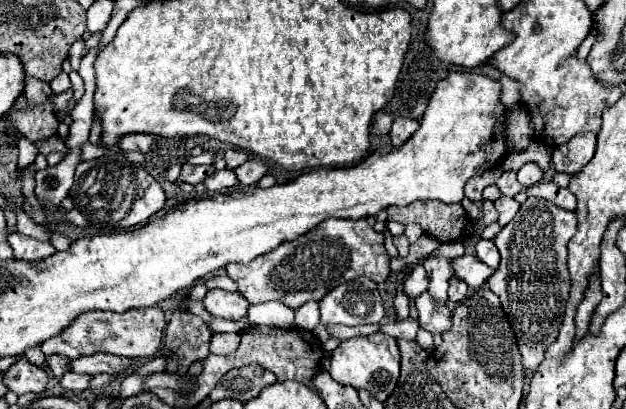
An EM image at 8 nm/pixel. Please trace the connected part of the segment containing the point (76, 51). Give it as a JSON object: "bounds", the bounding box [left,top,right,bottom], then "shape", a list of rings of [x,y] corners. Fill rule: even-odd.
{"bounds":[70,40,84,72],"shape":[[[76,40],[76,44],[70,48],[70,64],[72,64],[72,70],[78,72],[78,66],[80,66],[80,58],[82,58],[82,48],[84,48],[84,40]]]}

